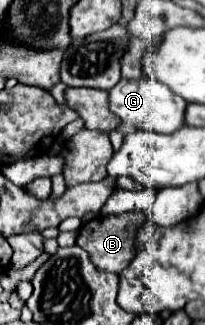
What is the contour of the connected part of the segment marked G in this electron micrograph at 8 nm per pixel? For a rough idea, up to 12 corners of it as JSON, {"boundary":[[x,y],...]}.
{"boundary":[[120,79],[108,107],[128,129],[174,133],[186,101],[164,83]]}

